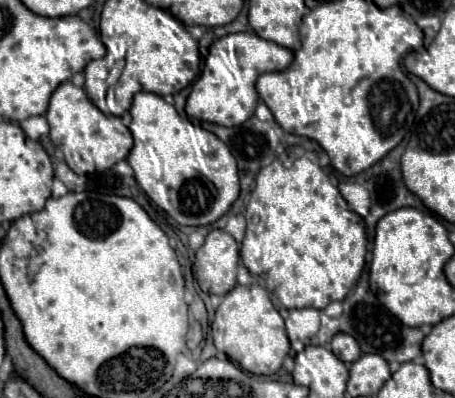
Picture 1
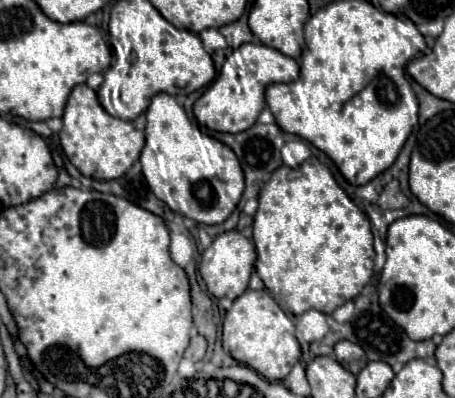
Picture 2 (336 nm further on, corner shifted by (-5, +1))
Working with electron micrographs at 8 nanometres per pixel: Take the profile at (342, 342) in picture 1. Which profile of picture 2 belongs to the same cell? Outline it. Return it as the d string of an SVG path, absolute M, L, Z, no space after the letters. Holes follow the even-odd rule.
M342 340L334 346L334 354L336 354L336 360L346 368L350 370L352 374L358 374L366 364L368 364L368 358L364 354L364 350L354 344L354 342L348 342L348 340Z

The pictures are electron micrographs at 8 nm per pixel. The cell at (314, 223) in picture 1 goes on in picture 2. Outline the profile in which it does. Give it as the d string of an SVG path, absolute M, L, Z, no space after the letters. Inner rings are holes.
M310 158L306 162L302 162L298 166L300 174L296 174L292 168L288 166L280 166L278 170L274 170L272 178L264 184L262 192L260 192L260 206L258 206L258 212L254 216L254 245L256 247L257 259L255 262L255 269L258 276L264 282L264 285L272 298L276 303L284 310L284 313L290 317L295 325L296 317L304 314L306 310L320 310L324 314L332 314L338 306L342 306L344 302L348 300L354 300L362 288L368 284L368 280L372 278L372 272L374 272L374 238L372 238L372 224L368 220L368 216L350 200L348 194L338 185L334 176L330 174L330 170L320 164L318 158Z

